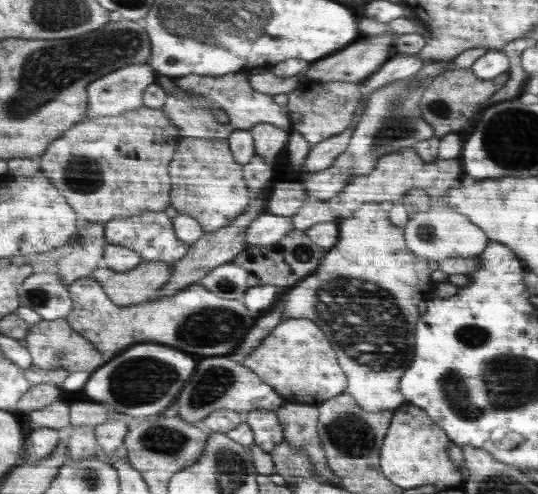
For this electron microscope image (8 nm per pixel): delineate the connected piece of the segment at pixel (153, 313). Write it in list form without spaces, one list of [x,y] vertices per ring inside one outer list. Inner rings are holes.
[[[92,277],[73,281],[68,289],[73,306],[65,320],[82,337],[93,342],[100,353],[107,352],[110,358],[124,352],[134,343],[154,341],[186,353],[198,362],[212,355],[228,355],[228,351],[241,345],[254,325],[254,319],[240,297],[221,298],[213,290],[197,283],[182,288],[173,296],[153,298],[135,306],[115,304],[102,285]]]

